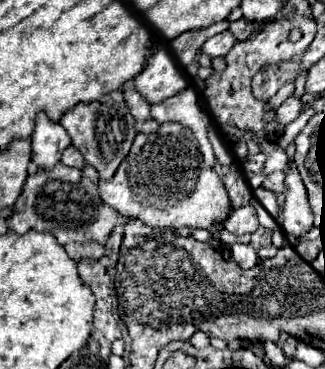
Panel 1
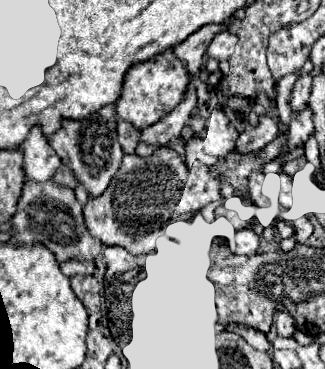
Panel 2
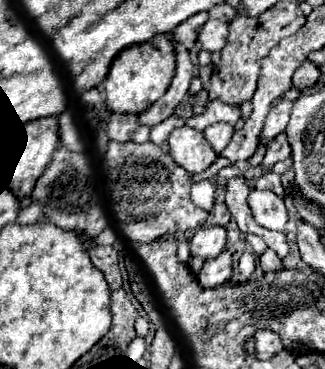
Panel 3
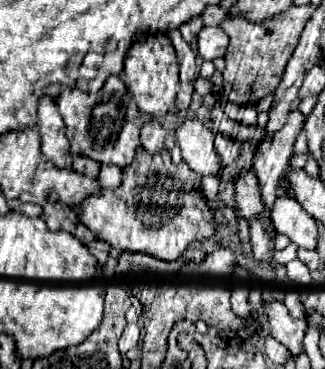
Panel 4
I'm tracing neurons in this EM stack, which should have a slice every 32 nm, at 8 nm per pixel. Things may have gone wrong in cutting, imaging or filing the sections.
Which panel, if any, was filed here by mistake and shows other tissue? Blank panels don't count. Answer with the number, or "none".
none

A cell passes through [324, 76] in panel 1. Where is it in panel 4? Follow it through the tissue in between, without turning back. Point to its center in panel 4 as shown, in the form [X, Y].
[316, 80]

